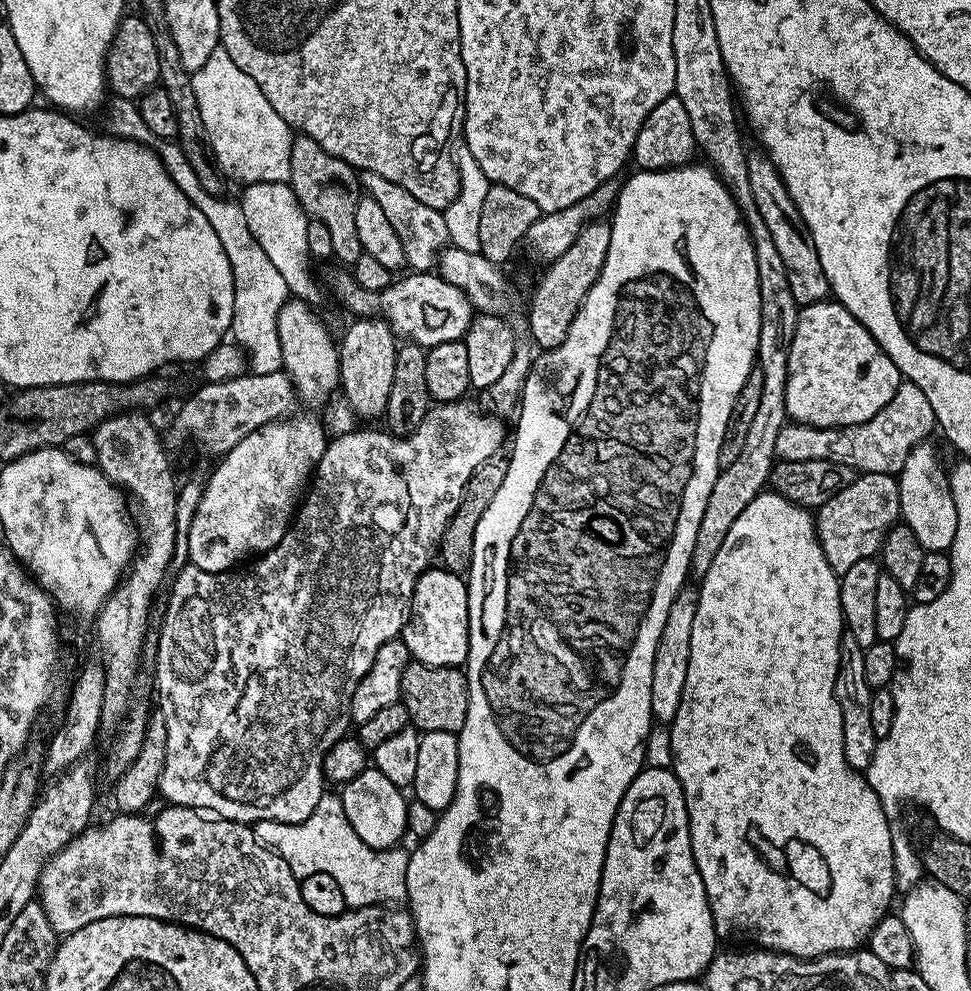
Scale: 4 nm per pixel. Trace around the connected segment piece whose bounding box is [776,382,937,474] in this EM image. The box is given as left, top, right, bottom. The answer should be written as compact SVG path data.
M901 382L894 398L861 424L849 428L811 428L809 424L785 423L778 434L776 454L783 460L829 460L845 469L857 468L857 473L877 472L878 474L898 474L903 469L907 455L916 444L931 437L932 428L937 427L935 410L931 400L923 390L911 382Z

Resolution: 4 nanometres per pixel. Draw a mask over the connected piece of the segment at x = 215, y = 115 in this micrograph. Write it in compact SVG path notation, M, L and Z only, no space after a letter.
M223 46L216 47L210 54L210 58L206 58L206 63L199 70L191 73L191 77L194 95L198 100L206 133L209 135L209 146L215 156L214 163L223 175L229 181L241 180L240 184L244 186L254 183L291 181L294 176L292 154L294 132L280 117L278 110L274 110L274 106L270 106L270 102L266 98L266 94L262 94L258 82L254 82L254 78L250 78L250 74L246 74L246 70L238 70L238 66L234 66L234 58L230 58L230 54L226 54Z

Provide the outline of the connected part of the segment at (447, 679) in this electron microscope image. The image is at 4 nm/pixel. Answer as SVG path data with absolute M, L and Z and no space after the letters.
M409 662L402 670L400 700L406 706L409 721L421 733L446 730L459 733L466 722L468 709L468 678L459 667L430 666L419 662Z

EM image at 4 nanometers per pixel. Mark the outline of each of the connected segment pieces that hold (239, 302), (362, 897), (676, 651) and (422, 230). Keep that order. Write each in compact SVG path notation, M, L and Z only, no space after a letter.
M169 143L165 148L168 149L163 149L162 159L170 178L174 178L178 188L194 202L194 206L198 206L198 210L202 210L202 214L206 214L206 222L214 226L214 234L218 234L218 240L222 242L226 256L230 259L235 284L234 314L230 329L233 339L249 356L248 364L255 375L265 376L281 371L283 364L281 343L278 342L277 318L281 307L290 296L283 276L252 236L239 203L226 200L227 197L224 196L211 196L207 193L178 143Z
M326 794L314 806L314 814L306 818L301 824L287 824L277 820L259 820L251 825L251 830L258 838L260 844L278 853L288 863L290 870L301 880L313 874L330 874L338 886L342 886L342 894L346 898L349 909L374 908L377 906L396 906L399 902L407 901L408 891L406 890L406 866L408 865L409 853L403 852L403 847L394 848L371 848L362 840L354 830L354 826L344 813L344 802L339 795Z
M685 586L680 589L674 602L670 602L670 610L666 614L666 626L662 626L662 634L654 650L654 670L650 678L650 710L657 725L671 725L674 714L678 712L678 702L682 700L682 686L686 686L686 666L690 666L690 634L694 631L694 616L698 610L697 595L695 587Z
M373 171L359 173L361 189L385 211L386 218L393 223L398 238L402 241L402 250L406 250L407 267L412 272L432 272L437 267L438 255L449 243L449 227L446 226L444 212L441 209L426 206L414 198L408 190L397 183L389 182Z

